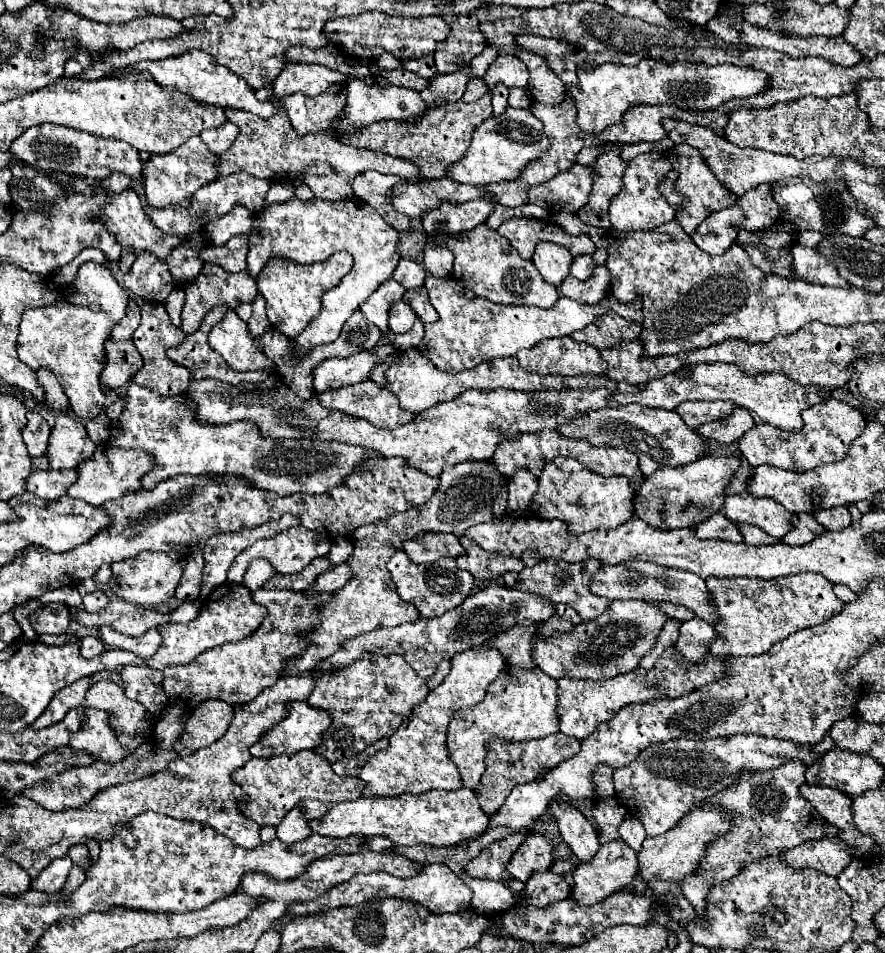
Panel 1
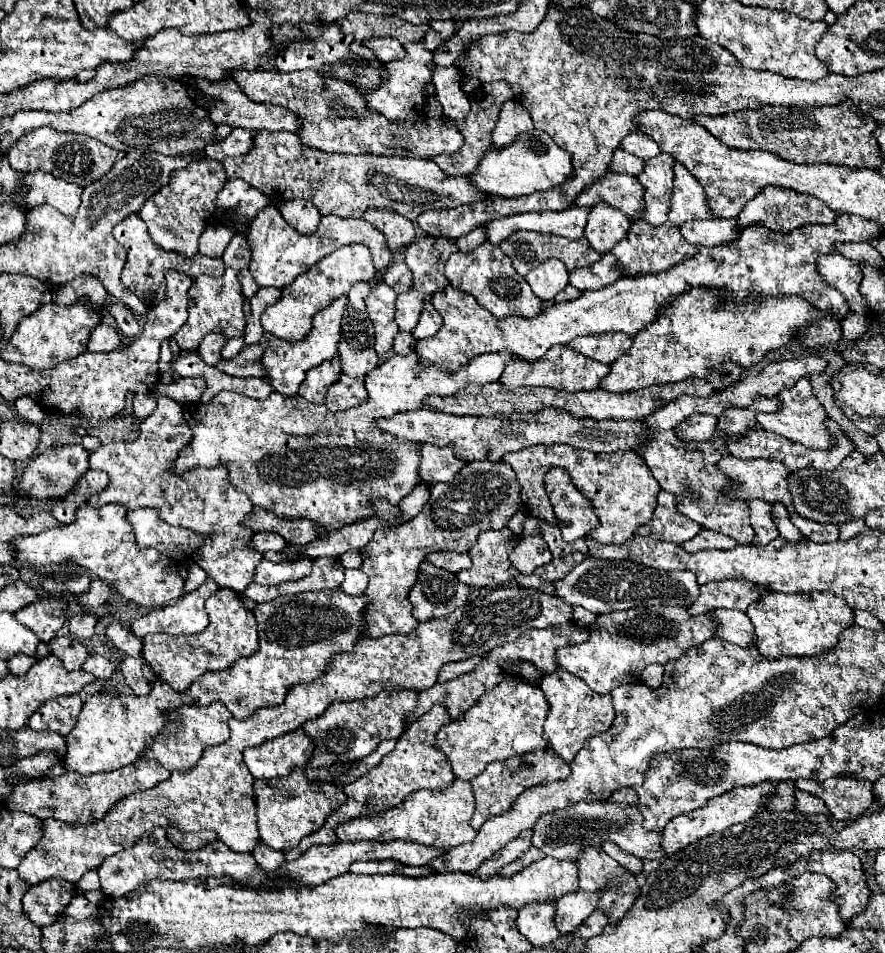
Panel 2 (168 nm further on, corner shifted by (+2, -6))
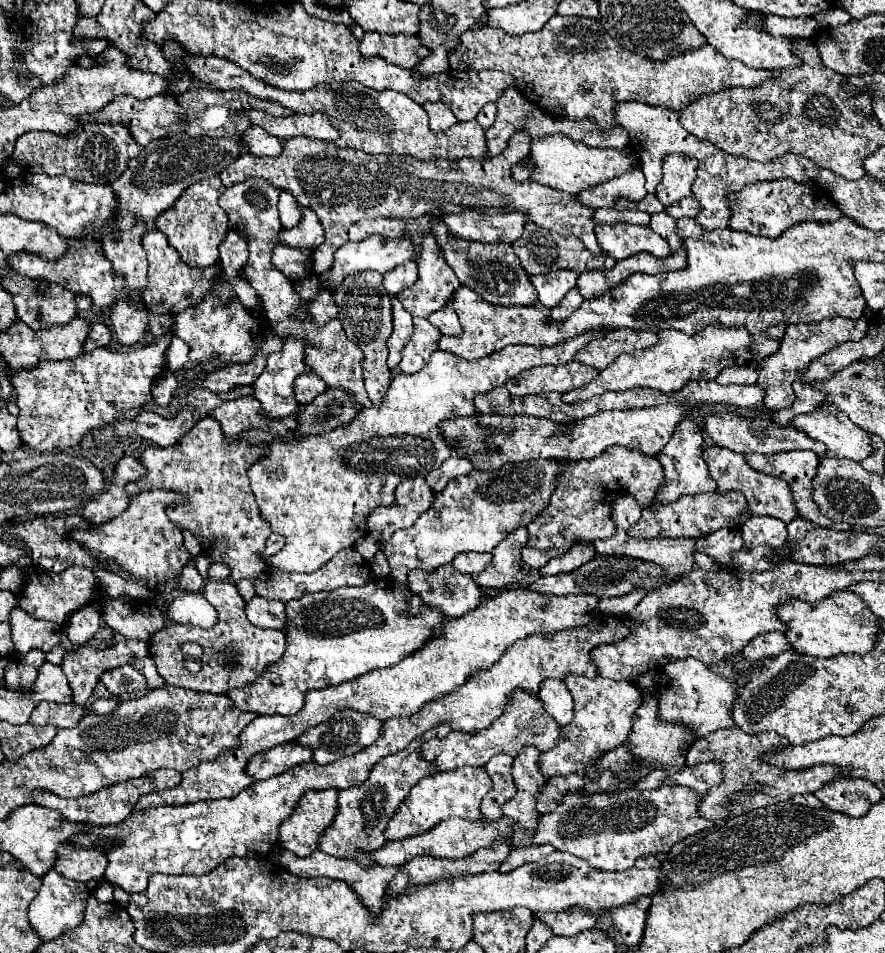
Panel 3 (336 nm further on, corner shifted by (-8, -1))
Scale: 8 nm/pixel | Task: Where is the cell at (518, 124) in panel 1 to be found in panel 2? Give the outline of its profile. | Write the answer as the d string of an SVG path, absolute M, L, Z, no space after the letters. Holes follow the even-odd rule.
M530 130L530 132L522 132L518 140L514 140L504 148L492 146L486 152L486 156L482 156L476 170L470 174L470 182L484 194L498 194L504 198L512 198L512 196L526 196L538 190L548 190L552 186L558 186L566 182L570 174L572 174L570 154L564 152L546 132Z

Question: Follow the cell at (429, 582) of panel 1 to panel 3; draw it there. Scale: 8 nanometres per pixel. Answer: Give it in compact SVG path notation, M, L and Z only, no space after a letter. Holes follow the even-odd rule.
M444 565L434 573L414 569L408 573L408 587L424 603L438 607L452 619L464 615L480 603L480 587L470 575L456 571L452 565Z

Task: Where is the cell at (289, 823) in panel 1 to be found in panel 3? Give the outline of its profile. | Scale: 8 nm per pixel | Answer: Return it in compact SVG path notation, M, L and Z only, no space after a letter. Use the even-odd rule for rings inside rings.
M442 723L438 725L434 731L426 731L424 735L420 735L418 739L414 739L408 747L400 749L394 755L388 755L384 759L380 759L372 771L370 777L366 779L366 783L360 783L352 789L342 789L338 791L338 801L340 801L340 811L334 819L334 823L324 831L322 839L320 839L320 851L332 855L332 857L340 857L340 859L354 859L356 863L360 863L364 869L374 865L374 859L368 857L372 851L380 849L386 839L384 839L384 827L388 825L388 821L392 819L392 815L396 813L398 805L408 797L410 789L424 777L434 775L434 767L430 763L426 763L424 759L420 759L418 751L420 745L432 737L446 737L450 733L450 725Z

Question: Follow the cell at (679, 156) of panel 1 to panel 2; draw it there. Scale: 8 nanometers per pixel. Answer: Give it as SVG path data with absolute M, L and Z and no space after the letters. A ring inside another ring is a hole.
M680 162L674 164L674 190L668 216L674 226L682 226L688 220L714 218L714 212L710 212L710 206L706 204L706 194L700 180Z

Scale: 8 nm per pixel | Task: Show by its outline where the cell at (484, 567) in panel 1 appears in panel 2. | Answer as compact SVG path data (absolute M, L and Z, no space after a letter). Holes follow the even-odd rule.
M508 528L488 530L478 536L478 542L468 552L472 558L472 568L458 572L458 580L468 586L500 586L520 572L516 572L508 560L510 550L514 548L516 534Z

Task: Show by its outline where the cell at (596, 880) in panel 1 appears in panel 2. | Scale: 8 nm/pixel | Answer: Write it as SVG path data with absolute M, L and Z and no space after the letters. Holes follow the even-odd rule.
M570 892L570 896L562 896L556 904L556 928L560 934L570 934L576 930L578 924L586 920L596 910L598 904L598 892Z

